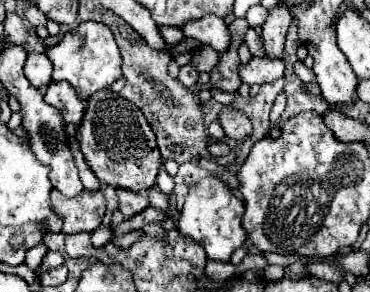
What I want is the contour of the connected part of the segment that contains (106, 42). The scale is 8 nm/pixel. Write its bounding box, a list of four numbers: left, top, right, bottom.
[46,20,122,100]

